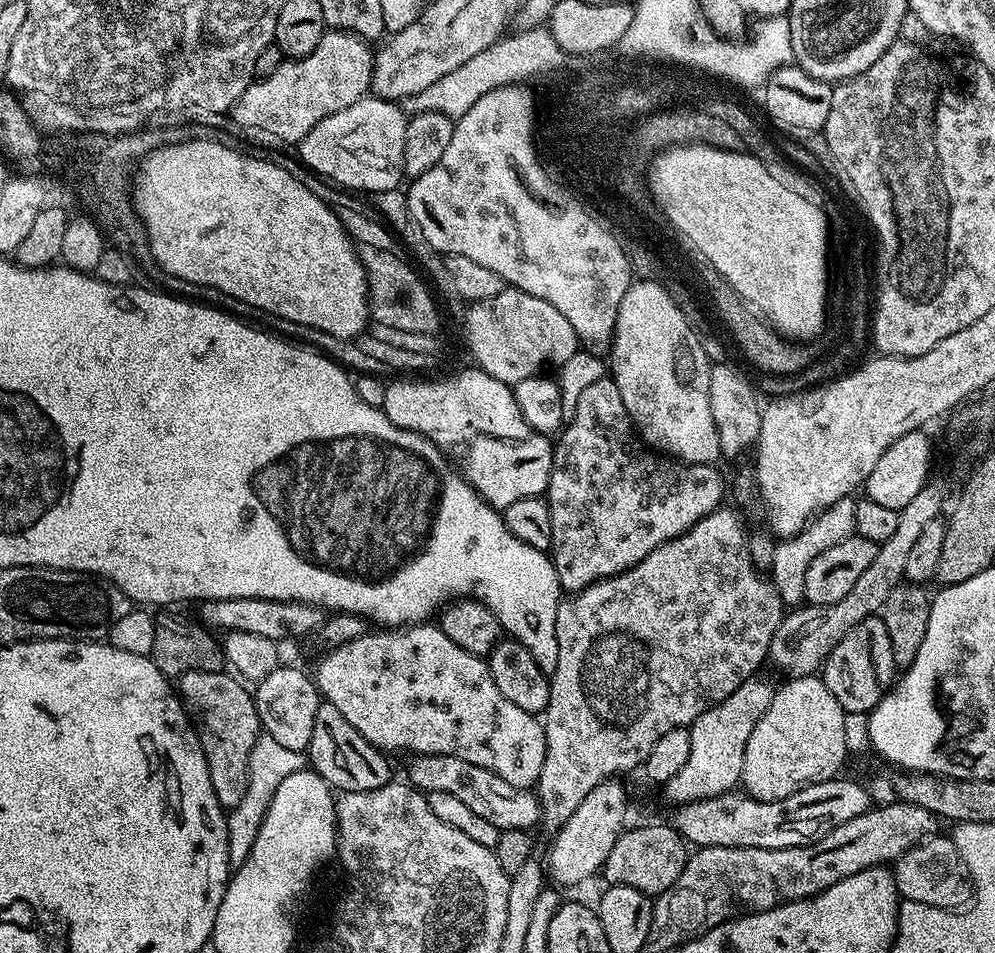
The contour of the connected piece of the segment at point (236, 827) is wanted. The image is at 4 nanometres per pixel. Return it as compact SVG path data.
M261 734L254 742L254 750L250 750L248 759L248 785L246 794L242 794L242 802L227 813L228 817L228 862L233 869L240 868L242 862L250 854L250 846L254 846L254 838L258 838L258 826L262 826L262 818L270 806L270 798L274 798L274 790L278 790L285 778L290 774L303 772L306 768L305 753L289 750L275 738Z

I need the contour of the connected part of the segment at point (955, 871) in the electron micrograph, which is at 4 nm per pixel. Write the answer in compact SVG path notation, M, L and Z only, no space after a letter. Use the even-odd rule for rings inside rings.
M948 834L930 836L921 844L915 844L910 850L906 850L906 854L894 861L894 875L896 891L905 901L914 904L956 910L972 896L971 883L967 880L960 852Z

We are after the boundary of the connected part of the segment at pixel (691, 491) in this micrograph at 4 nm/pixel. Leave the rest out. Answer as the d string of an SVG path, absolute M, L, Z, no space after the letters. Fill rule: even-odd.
M610 378L604 380L592 380L576 396L576 409L571 409L571 419L565 423L558 439L554 444L554 455L552 458L552 473L548 483L546 499L550 510L550 530L552 531L552 546L550 555L552 565L556 568L558 582L565 593L580 592L581 589L594 583L595 580L605 580L607 576L616 576L619 572L625 572L646 558L646 554L653 552L658 546L678 538L683 532L688 532L704 516L709 516L717 508L725 503L724 480L716 469L715 463L710 464L686 464L683 460L675 459L667 454L661 454L653 450L640 439L632 420L628 417L626 406L622 402L622 394L618 386Z

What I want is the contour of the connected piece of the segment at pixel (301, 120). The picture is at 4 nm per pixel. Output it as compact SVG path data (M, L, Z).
M325 31L322 42L318 42L318 46L314 46L310 54L297 60L285 59L284 63L278 66L278 70L274 70L274 74L253 79L246 94L242 94L238 102L234 102L230 119L240 128L257 128L258 131L265 132L276 140L285 140L292 146L299 145L300 140L306 138L306 134L310 134L310 130L314 130L318 122L322 122L322 118L369 95L372 87L374 52L368 48L371 48L369 41L352 32Z

